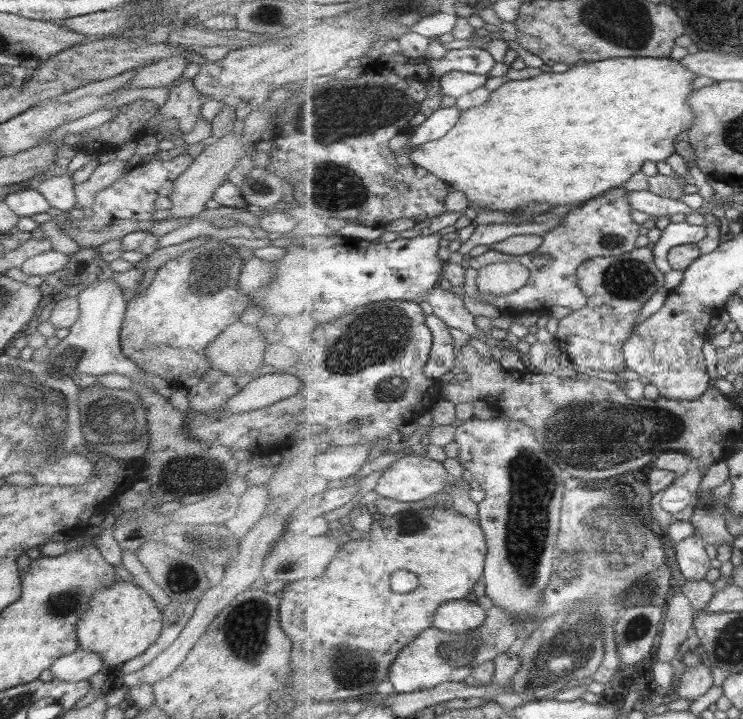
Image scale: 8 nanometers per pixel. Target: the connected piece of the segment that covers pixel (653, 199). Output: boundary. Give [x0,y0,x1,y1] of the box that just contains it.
[628,189,699,218]

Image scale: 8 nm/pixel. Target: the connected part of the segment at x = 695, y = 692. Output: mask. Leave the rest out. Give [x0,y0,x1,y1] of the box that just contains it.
[676,661,715,702]

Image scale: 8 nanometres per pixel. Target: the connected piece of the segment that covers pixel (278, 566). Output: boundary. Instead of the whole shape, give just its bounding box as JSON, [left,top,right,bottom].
[261,533,344,584]

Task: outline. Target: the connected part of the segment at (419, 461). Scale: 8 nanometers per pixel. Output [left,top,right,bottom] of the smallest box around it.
[375,454,453,502]

